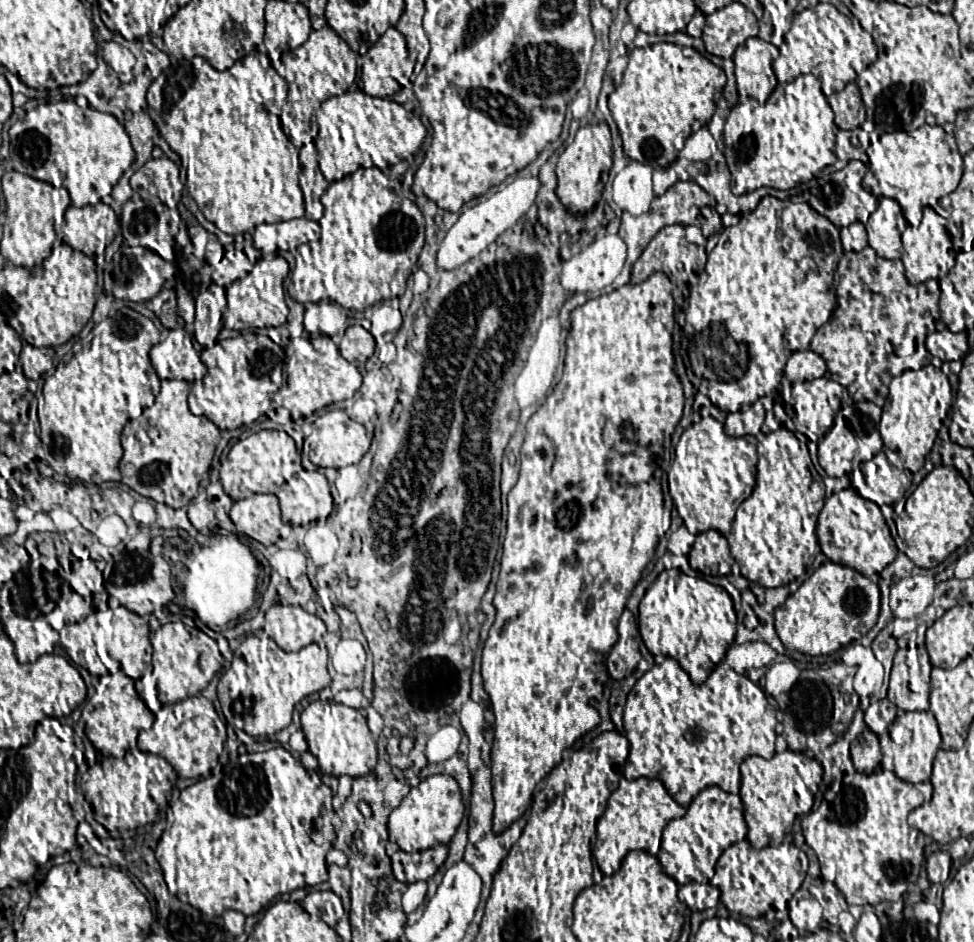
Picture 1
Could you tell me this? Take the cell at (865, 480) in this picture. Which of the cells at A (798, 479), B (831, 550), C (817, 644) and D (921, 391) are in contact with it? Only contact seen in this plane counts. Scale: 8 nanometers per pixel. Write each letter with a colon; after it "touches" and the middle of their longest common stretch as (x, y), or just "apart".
A: apart
B: touches (864, 497)
C: apart
D: touches (901, 458)

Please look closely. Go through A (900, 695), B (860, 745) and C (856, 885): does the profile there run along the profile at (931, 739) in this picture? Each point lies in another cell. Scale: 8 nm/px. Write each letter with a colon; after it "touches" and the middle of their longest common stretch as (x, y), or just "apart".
A: touches (912, 710)
B: touches (880, 750)
C: touches (902, 779)

